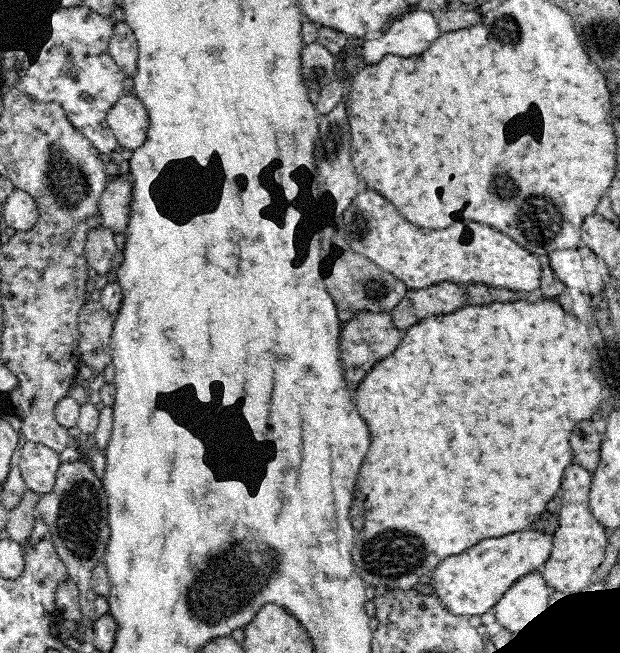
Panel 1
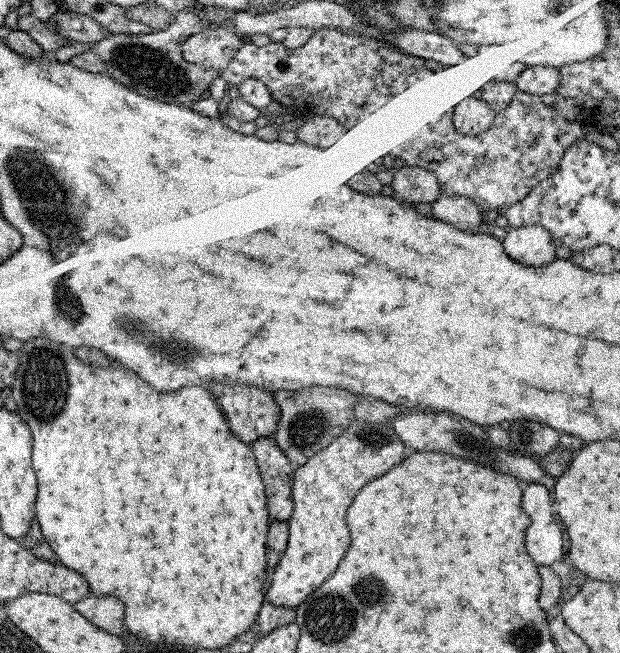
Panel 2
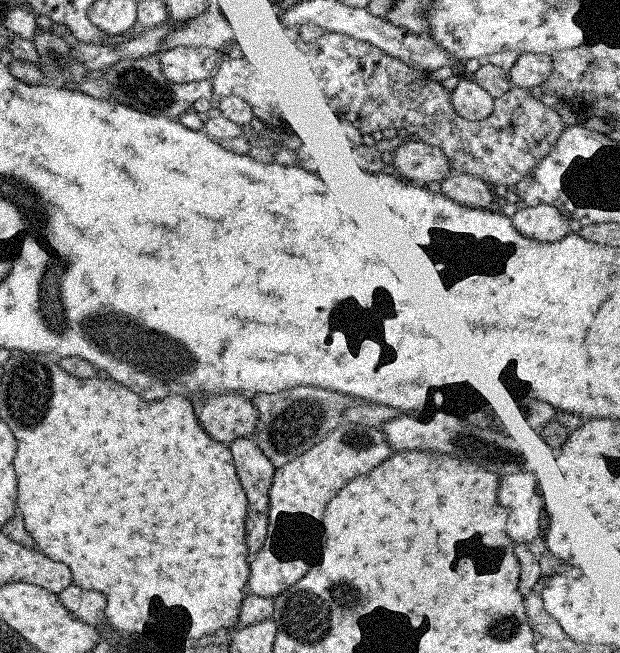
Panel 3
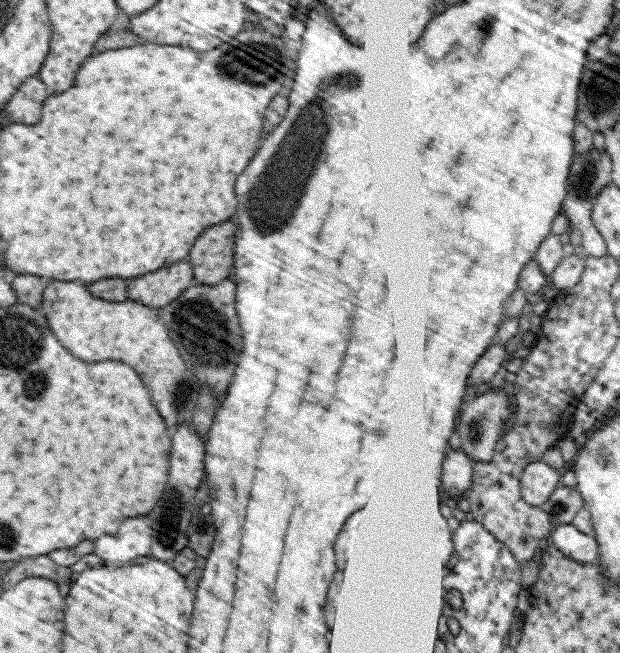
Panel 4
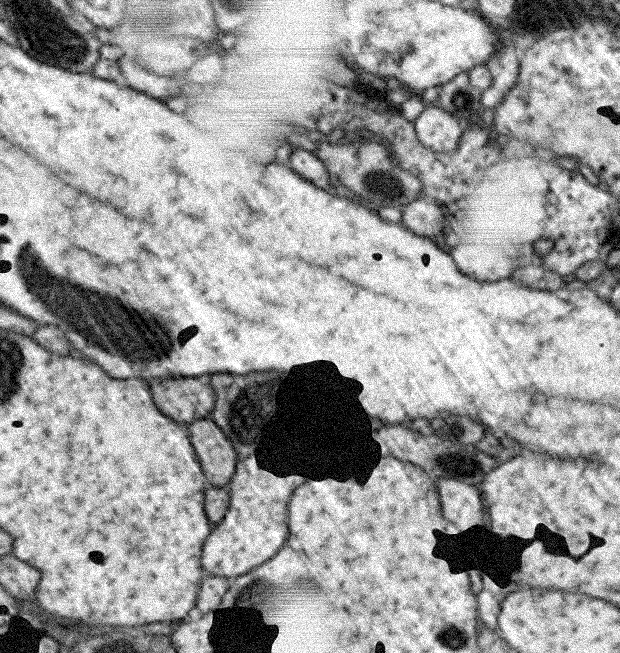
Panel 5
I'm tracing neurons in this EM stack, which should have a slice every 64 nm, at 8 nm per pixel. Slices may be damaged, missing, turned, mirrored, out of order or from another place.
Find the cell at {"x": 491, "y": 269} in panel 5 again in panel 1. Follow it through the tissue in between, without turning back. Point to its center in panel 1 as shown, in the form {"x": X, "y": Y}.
{"x": 128, "y": 120}

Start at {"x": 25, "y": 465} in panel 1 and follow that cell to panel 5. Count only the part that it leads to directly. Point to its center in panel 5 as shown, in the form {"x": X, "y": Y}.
{"x": 170, "y": 58}

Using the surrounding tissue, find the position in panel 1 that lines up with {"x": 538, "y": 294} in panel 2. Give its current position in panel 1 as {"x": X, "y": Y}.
{"x": 175, "y": 100}

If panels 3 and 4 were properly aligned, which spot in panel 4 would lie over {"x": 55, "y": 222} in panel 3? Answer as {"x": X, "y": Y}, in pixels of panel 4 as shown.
{"x": 448, "y": 82}

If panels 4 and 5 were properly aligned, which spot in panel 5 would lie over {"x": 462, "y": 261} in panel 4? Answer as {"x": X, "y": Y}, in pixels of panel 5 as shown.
{"x": 207, "y": 198}

